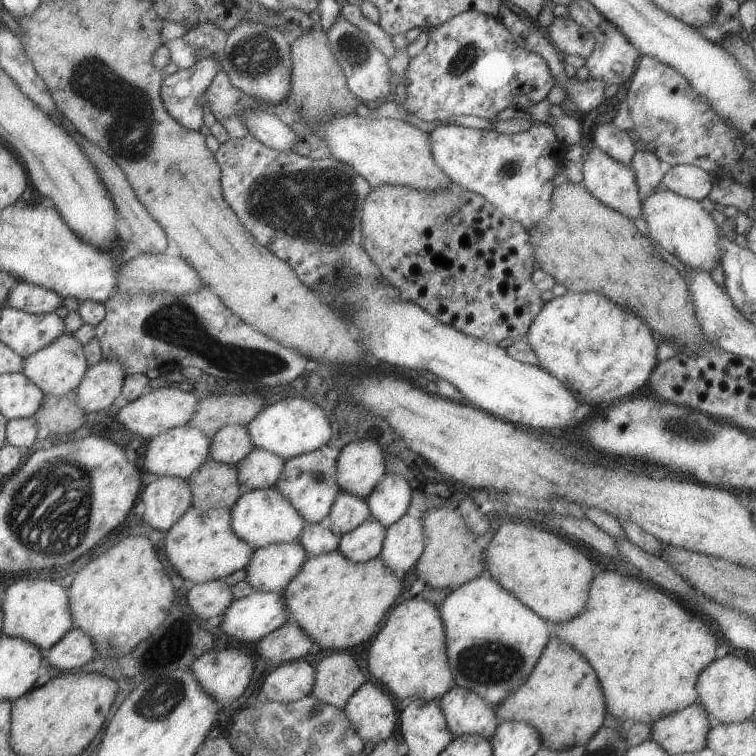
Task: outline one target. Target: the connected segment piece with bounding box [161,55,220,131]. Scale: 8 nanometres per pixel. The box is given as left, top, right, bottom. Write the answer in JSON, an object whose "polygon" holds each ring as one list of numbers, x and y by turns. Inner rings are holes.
{"polygon":[[216,55,208,56,191,68,163,78,162,101,170,116,181,126,200,131,204,125,207,109,198,105,197,101,206,94,214,76,220,72,220,64,216,60]]}

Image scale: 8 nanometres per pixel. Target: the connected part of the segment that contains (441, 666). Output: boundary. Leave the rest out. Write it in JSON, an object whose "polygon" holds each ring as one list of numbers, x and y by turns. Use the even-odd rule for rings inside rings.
{"polygon":[[421,596,408,597,391,611,368,652,368,670,398,702,408,697,439,700,455,688,446,647,446,626,438,606]]}

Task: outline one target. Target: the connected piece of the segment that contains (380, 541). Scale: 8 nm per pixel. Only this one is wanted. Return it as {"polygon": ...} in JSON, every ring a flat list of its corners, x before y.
{"polygon":[[373,518,341,537,337,550,352,562,368,562,382,552,387,529]]}

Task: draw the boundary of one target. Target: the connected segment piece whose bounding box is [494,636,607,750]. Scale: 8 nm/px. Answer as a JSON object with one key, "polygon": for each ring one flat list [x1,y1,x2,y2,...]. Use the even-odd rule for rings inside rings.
{"polygon":[[558,636,550,638,524,686,494,708,499,722,516,720,534,726,542,745,550,750,565,750,590,742,603,726,607,713,606,698,596,670,574,646,562,642]]}

